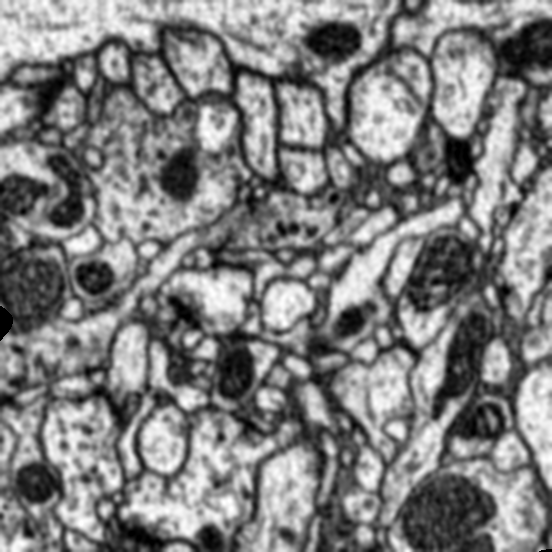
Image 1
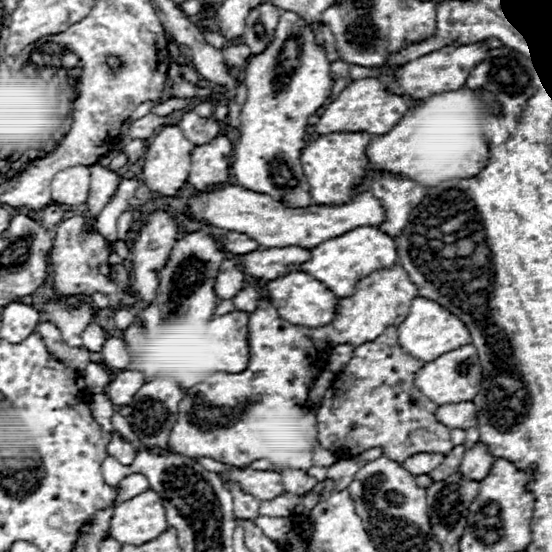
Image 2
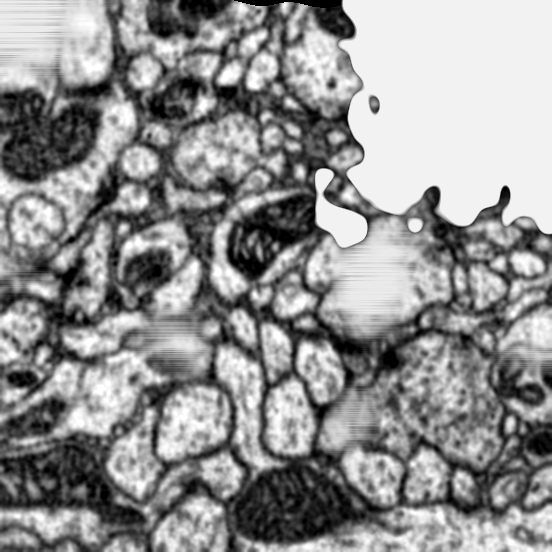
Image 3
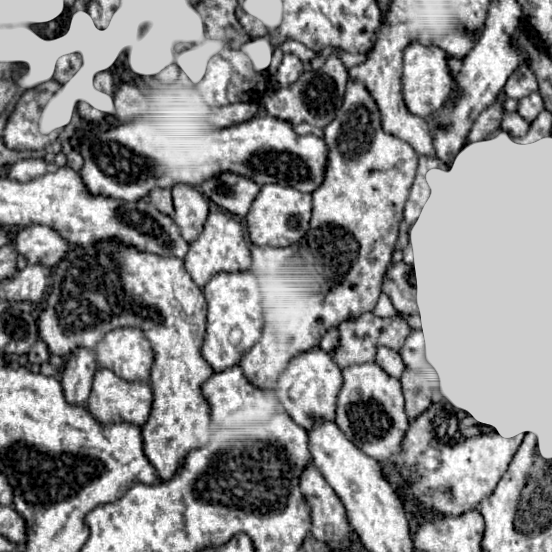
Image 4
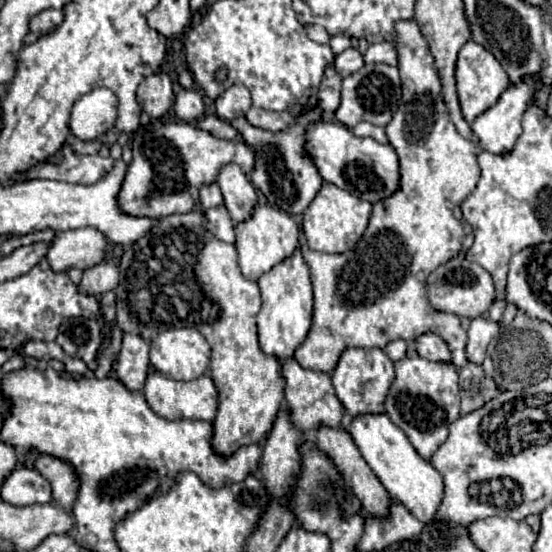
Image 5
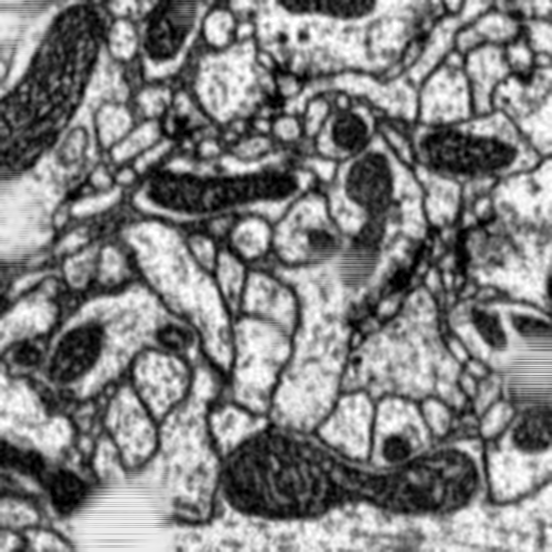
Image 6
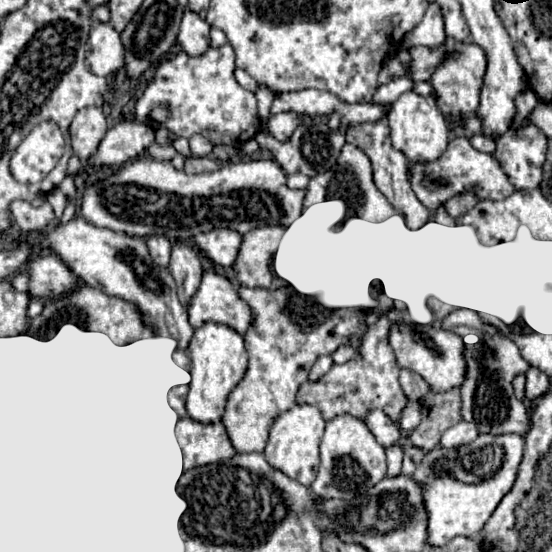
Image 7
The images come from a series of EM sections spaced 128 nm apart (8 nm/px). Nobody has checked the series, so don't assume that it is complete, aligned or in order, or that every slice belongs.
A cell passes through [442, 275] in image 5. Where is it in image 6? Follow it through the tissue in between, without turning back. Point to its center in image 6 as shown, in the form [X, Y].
[501, 334]

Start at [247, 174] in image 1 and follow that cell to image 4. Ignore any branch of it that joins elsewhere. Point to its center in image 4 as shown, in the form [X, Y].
[359, 339]

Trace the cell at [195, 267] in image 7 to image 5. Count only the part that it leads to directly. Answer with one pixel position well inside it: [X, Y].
[240, 198]

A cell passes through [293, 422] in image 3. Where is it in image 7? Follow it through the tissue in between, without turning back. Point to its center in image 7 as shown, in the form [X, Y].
[218, 360]

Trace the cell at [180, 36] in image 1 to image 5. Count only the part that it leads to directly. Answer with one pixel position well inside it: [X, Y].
[362, 379]

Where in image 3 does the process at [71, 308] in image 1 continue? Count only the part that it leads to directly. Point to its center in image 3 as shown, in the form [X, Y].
[525, 263]

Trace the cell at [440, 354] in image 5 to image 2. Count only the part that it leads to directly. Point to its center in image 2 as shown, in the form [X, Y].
[464, 415]

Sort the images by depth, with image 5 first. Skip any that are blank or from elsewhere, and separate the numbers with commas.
5, 4, 7, 6, 2, 3, 1

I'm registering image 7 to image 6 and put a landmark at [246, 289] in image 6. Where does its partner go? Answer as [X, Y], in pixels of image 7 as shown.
[207, 306]

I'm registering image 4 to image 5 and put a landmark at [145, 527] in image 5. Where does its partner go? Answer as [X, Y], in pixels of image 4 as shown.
[85, 524]

